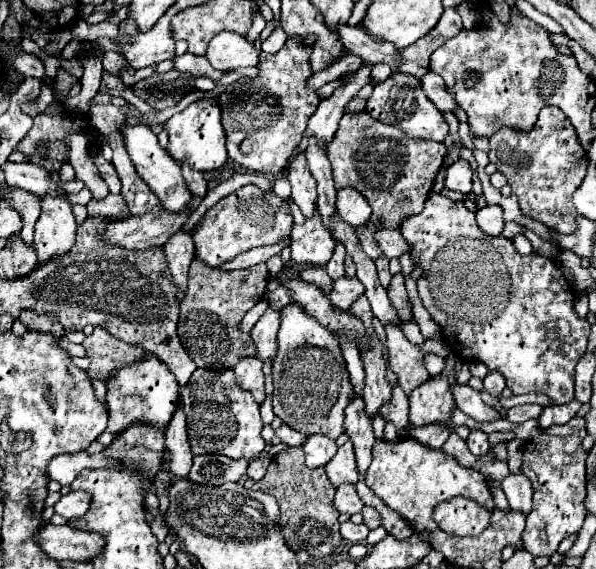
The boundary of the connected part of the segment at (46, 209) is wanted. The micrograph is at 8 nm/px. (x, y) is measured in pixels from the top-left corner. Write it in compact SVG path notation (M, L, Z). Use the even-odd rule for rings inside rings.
M67 194L43 198L41 216L35 224L37 260L43 262L69 252L75 244L75 230L77 222Z

